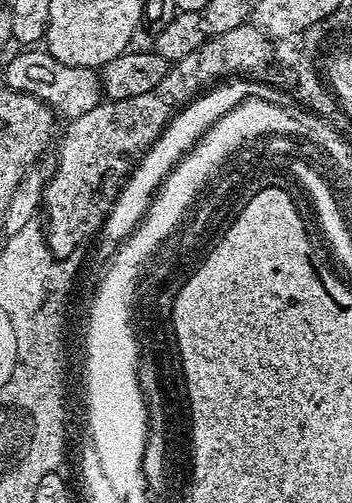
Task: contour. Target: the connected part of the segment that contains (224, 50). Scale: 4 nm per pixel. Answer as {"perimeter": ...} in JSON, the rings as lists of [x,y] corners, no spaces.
{"perimeter":[[[242,26],[231,29],[230,32],[212,34],[201,46],[194,48],[190,56],[182,56],[182,60],[171,63],[161,83],[150,88],[150,92],[142,92],[142,96],[130,96],[126,100],[117,102],[104,100],[93,111],[71,119],[67,123],[68,131],[65,132],[64,140],[60,144],[60,159],[55,159],[52,178],[44,189],[42,210],[45,215],[48,213],[46,237],[52,253],[59,257],[70,256],[87,243],[84,242],[87,238],[94,237],[96,233],[99,235],[102,227],[107,223],[108,213],[112,211],[113,204],[120,197],[124,183],[132,177],[133,170],[146,157],[164,129],[205,91],[211,90],[225,80],[236,78],[241,70],[263,65],[272,48],[273,46],[267,44],[256,31]]]}

